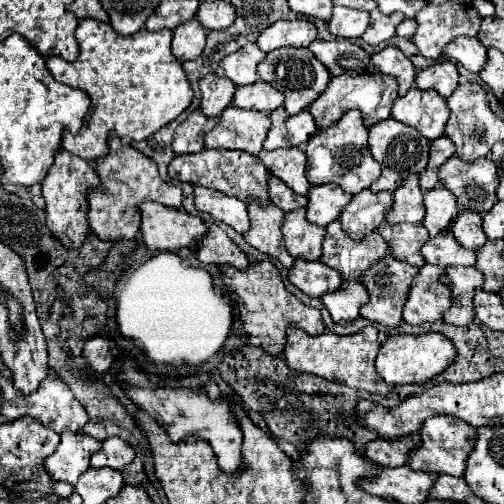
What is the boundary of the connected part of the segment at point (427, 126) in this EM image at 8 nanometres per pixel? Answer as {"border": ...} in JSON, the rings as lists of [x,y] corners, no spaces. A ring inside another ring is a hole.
{"border":[[[411,88],[393,104],[393,118],[417,128],[427,140],[443,136],[447,116],[449,110],[445,98],[441,98],[435,90]]]}

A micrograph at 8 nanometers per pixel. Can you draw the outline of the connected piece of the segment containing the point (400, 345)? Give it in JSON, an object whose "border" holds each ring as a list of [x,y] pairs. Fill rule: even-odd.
{"border":[[[439,332],[429,334],[393,334],[381,342],[379,354],[375,358],[377,374],[387,384],[409,384],[409,382],[425,382],[439,376],[455,358],[455,348],[449,338]]]}

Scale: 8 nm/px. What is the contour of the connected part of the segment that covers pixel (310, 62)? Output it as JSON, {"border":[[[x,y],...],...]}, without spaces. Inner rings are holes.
{"border":[[[277,48],[265,56],[259,64],[259,78],[283,92],[285,96],[285,110],[289,116],[305,110],[329,84],[331,74],[329,70],[315,60],[315,56],[309,52],[309,48]]]}

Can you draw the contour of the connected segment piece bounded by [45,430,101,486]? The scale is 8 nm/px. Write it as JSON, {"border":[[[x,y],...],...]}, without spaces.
{"border":[[[61,432],[61,444],[45,460],[45,468],[53,480],[77,484],[79,474],[89,468],[89,458],[101,448],[101,442],[81,432]]]}

